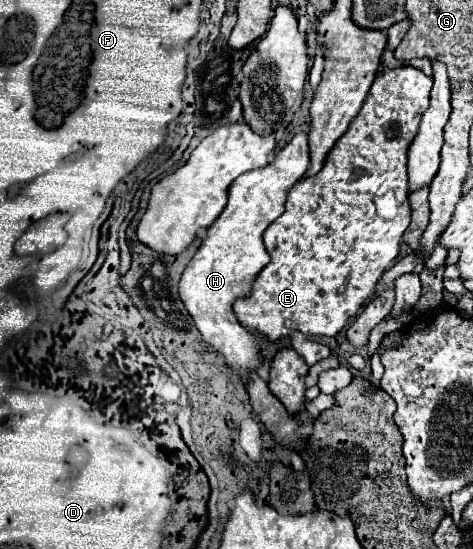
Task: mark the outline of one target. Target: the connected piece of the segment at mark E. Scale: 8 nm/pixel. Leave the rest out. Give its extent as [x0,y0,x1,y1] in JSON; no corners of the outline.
[234,65,432,341]

